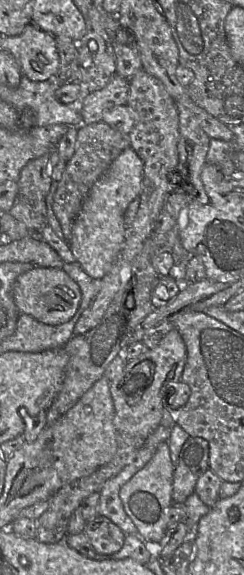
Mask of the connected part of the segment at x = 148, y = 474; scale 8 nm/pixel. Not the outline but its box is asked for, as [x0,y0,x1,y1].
[120,441,175,542]

